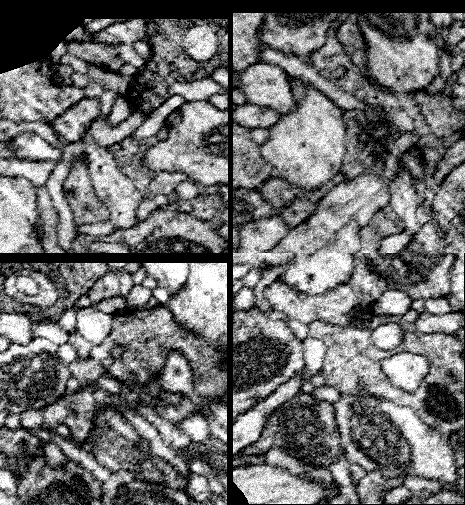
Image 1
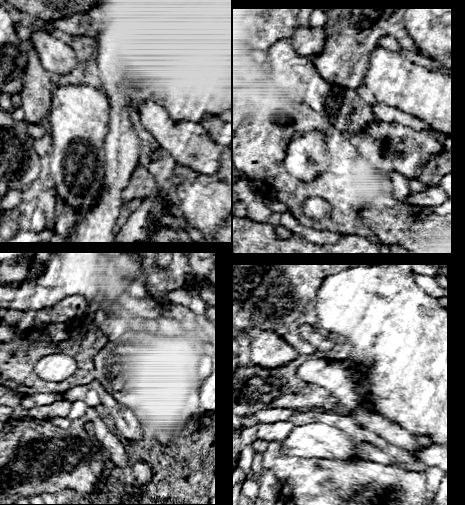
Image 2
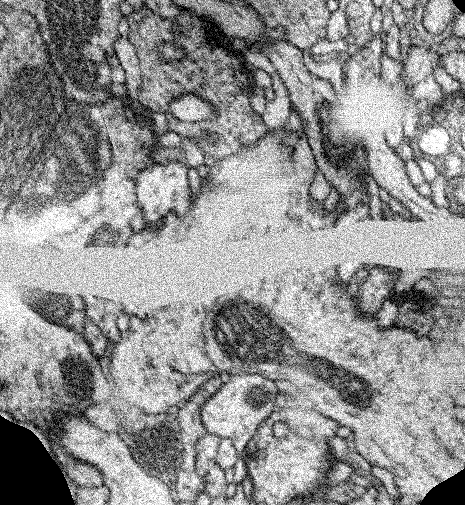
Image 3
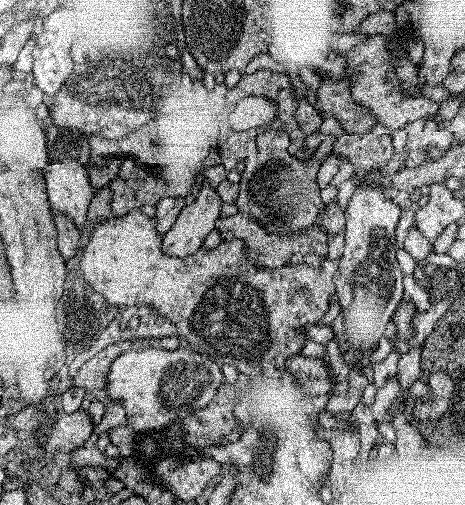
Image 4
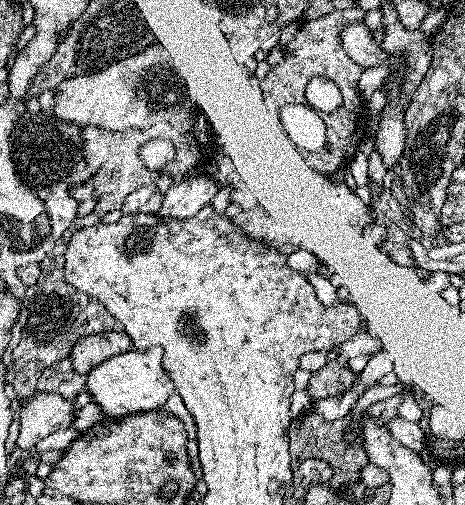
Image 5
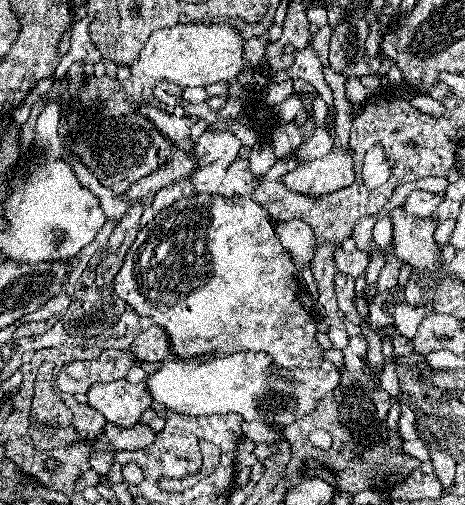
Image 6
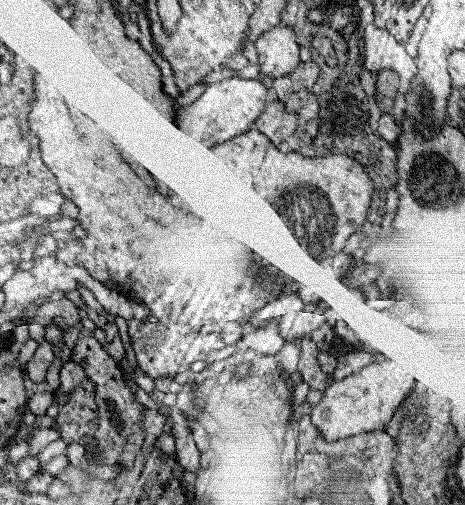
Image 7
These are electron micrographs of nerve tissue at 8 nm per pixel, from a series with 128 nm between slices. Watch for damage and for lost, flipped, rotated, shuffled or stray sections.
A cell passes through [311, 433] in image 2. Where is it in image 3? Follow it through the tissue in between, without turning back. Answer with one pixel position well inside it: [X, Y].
[364, 70]

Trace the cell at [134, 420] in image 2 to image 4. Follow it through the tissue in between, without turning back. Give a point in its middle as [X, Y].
[423, 324]

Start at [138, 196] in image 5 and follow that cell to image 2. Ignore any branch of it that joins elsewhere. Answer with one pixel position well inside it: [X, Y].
[222, 133]

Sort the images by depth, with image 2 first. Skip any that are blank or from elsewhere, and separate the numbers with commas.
2, 1, 4, 3, 5, 7, 6

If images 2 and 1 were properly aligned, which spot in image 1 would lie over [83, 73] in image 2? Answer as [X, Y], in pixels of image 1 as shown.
[427, 114]

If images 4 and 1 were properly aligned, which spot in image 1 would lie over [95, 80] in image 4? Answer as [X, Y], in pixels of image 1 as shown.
[374, 449]

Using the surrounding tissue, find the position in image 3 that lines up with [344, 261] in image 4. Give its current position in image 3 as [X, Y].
[311, 161]

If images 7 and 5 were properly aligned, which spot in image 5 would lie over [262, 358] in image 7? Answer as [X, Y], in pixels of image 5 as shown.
[288, 127]

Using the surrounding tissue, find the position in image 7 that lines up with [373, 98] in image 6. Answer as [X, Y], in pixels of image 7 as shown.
[166, 454]

